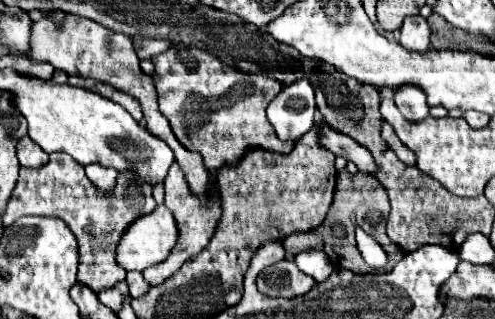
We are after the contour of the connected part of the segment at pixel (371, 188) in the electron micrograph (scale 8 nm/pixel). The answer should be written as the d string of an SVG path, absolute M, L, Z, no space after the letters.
M346 169L338 171L338 181L336 181L336 191L334 191L334 203L330 207L330 211L340 211L342 209L342 215L334 215L332 221L340 221L338 223L332 223L332 227L342 227L340 231L354 231L356 225L360 225L368 235L376 237L380 241L380 245L388 251L388 267L396 265L402 257L404 257L404 251L400 249L400 245L396 243L390 243L388 235L386 235L386 219L384 219L384 213L388 213L388 195L384 191L384 187L378 183L376 177L372 175L364 175L364 173L358 173L358 175L350 175Z

